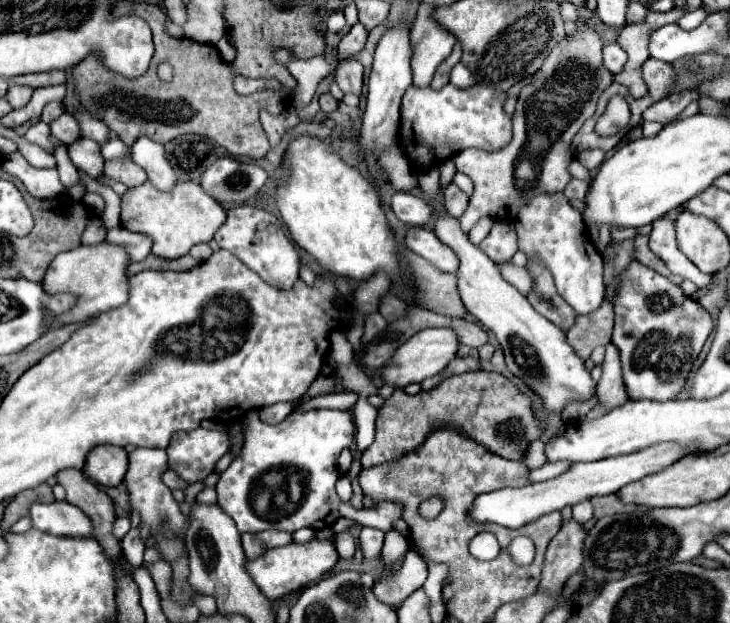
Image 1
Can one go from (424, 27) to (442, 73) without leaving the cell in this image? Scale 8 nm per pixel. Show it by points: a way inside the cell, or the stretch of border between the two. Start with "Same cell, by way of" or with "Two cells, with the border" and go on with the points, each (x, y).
Two cells, with the border (430, 86), (438, 65), (450, 56), (457, 42)

